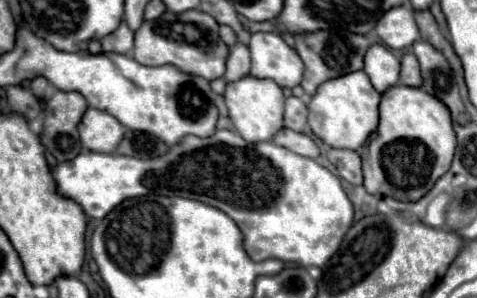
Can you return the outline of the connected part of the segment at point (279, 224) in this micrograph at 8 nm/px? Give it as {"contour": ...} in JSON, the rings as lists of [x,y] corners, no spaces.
{"contour":[[[222,129],[212,137],[200,139],[194,135],[184,137],[178,145],[170,147],[166,155],[154,159],[136,159],[124,155],[108,155],[82,151],[72,161],[58,163],[52,169],[56,189],[62,197],[76,201],[88,217],[104,219],[124,199],[140,195],[166,195],[166,197],[188,197],[212,205],[224,211],[236,221],[244,233],[244,245],[254,261],[280,259],[286,263],[298,263],[302,267],[324,267],[326,261],[339,251],[344,233],[350,229],[354,219],[354,207],[344,193],[340,179],[314,159],[292,153],[290,149],[278,147],[276,143],[246,143],[238,133]]]}

